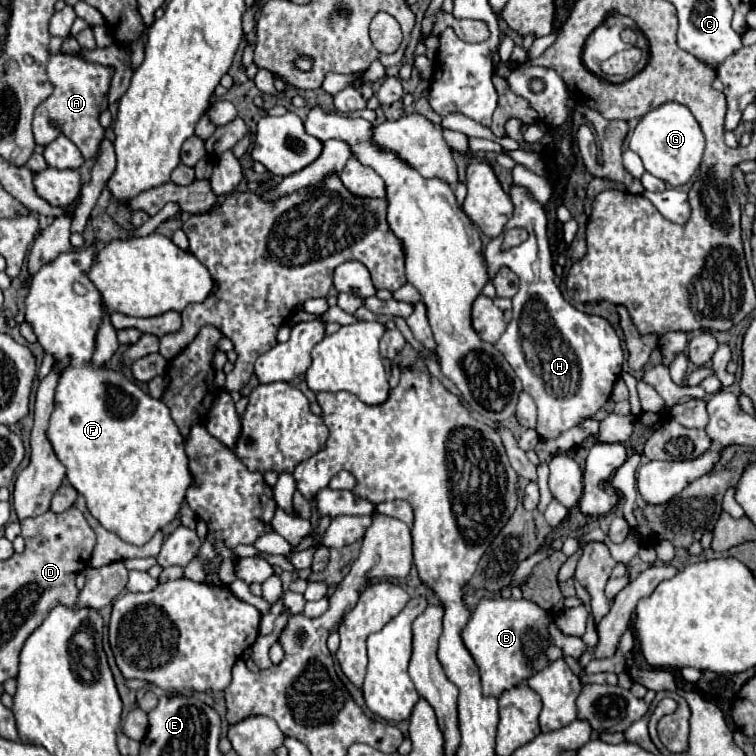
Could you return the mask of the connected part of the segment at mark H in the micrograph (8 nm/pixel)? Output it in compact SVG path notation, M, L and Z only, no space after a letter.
M519 187L511 189L511 201L515 211L505 231L525 227L529 231L529 239L501 253L503 235L499 235L485 247L490 279L503 266L509 267L519 277L519 291L513 297L513 321L507 325L507 331L495 347L507 357L523 381L523 389L537 403L539 437L557 439L563 431L587 417L593 417L603 407L603 403L611 397L613 383L620 376L625 357L613 327L603 317L577 311L557 289L544 206L531 201L527 191Z

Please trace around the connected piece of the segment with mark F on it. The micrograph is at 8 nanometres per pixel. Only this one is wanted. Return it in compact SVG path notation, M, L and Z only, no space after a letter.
M93 247L59 253L57 259L45 263L31 279L29 295L25 301L25 319L33 325L37 341L43 345L45 353L51 353L55 361L71 357L69 367L61 373L55 411L49 421L47 437L55 449L55 455L67 469L69 483L87 501L89 513L107 529L117 533L123 541L131 545L145 545L157 529L169 525L181 505L185 503L185 493L193 483L189 471L189 459L185 455L185 441L171 419L171 411L161 399L153 399L141 391L135 383L127 381L123 373L105 367L93 367L91 355L95 347L95 333L103 319L101 293L87 277L93 265Z

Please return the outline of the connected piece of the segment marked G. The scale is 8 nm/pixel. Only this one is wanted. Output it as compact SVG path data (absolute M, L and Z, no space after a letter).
M665 103L657 109L651 109L645 117L641 117L639 125L631 135L629 147L641 157L645 169L651 175L663 179L673 187L679 187L685 185L699 169L703 159L703 149L705 149L705 137L699 129L699 123L695 121L695 117L685 105Z

